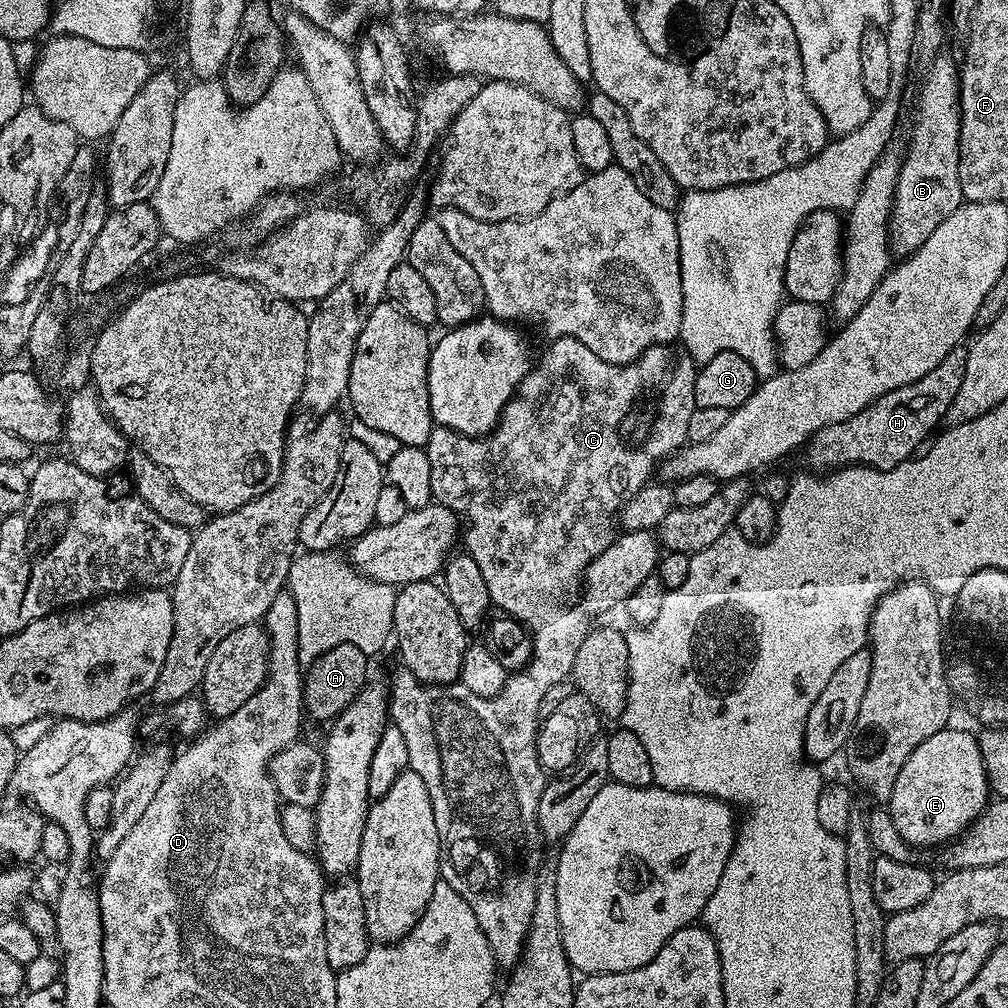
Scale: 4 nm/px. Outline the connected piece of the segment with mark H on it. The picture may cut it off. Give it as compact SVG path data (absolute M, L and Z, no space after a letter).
M961 346L950 350L950 354L946 354L946 358L942 358L939 366L930 370L930 374L918 378L918 382L910 382L898 390L890 390L886 394L882 394L871 404L867 404L861 412L854 414L854 418L846 418L846 422L834 422L834 426L826 426L822 430L818 430L812 435L806 448L809 466L816 468L812 470L824 470L820 468L835 470L853 464L861 464L863 468L893 468L903 460L911 460L919 449L916 447L920 443L923 445L933 435L932 430L936 423L947 417L948 407L951 406L958 394L958 386L962 386L962 374L966 370L967 357L967 347Z

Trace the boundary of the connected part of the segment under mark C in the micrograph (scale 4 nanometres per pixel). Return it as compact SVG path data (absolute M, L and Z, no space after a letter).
M558 336L549 344L552 345L538 356L524 381L517 386L516 393L510 397L508 404L502 410L495 428L487 436L464 436L461 432L436 426L433 427L426 445L430 458L432 499L435 503L455 512L462 521L463 547L468 555L474 558L474 562L478 562L478 570L482 570L482 579L486 581L486 590L490 590L493 605L503 615L513 616L530 633L532 658L525 668L513 671L500 693L490 698L478 698L478 694L470 694L470 690L466 690L466 686L459 682L423 684L403 666L397 667L397 672L392 676L392 685L389 683L386 688L390 720L398 726L398 730L402 730L409 769L416 772L418 778L426 782L426 790L430 790L430 802L434 806L434 822L438 826L438 838L442 849L440 874L443 883L451 886L467 902L470 910L474 910L474 918L478 918L478 926L482 926L482 934L486 934L486 942L490 946L492 956L496 959L497 965L505 970L515 968L520 963L520 955L524 952L524 939L528 937L530 918L534 914L534 894L536 893L534 870L539 869L542 859L542 837L538 830L536 815L538 798L542 798L542 790L546 783L546 769L540 765L540 759L536 753L536 734L542 720L539 714L539 702L545 697L546 690L550 689L550 686L567 681L571 677L578 646L582 646L582 638L586 638L590 630L589 617L579 603L574 604L573 598L581 595L582 577L588 569L588 563L598 554L602 554L602 550L606 550L606 546L610 546L610 542L614 539L614 533L618 528L617 516L620 509L624 507L625 499L633 496L639 488L649 483L658 465L667 460L688 440L686 426L690 422L690 414L697 408L694 382L698 365L679 347L672 344L656 344L629 364L611 364L598 358L598 354L590 350L590 346L582 346L578 338Z

